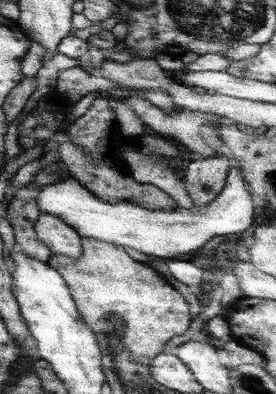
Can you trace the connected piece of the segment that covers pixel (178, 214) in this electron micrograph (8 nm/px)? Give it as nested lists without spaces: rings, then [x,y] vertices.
[[[232,167],[229,170],[228,181],[224,185],[222,192],[206,206],[192,209],[178,208],[173,211],[150,210],[146,207],[138,206],[134,202],[106,201],[101,200],[97,195],[91,193],[87,187],[82,186],[77,177],[69,177],[67,180],[57,183],[51,183],[39,190],[36,197],[38,208],[41,214],[49,214],[63,220],[68,226],[71,226],[81,237],[98,240],[109,243],[114,246],[120,246],[124,249],[131,248],[146,254],[148,257],[160,257],[171,260],[177,260],[180,256],[185,258],[197,249],[203,246],[215,236],[224,236],[225,234],[236,234],[244,232],[250,228],[254,220],[254,204],[251,202],[250,191],[246,188],[247,183],[242,176],[240,167]]]

